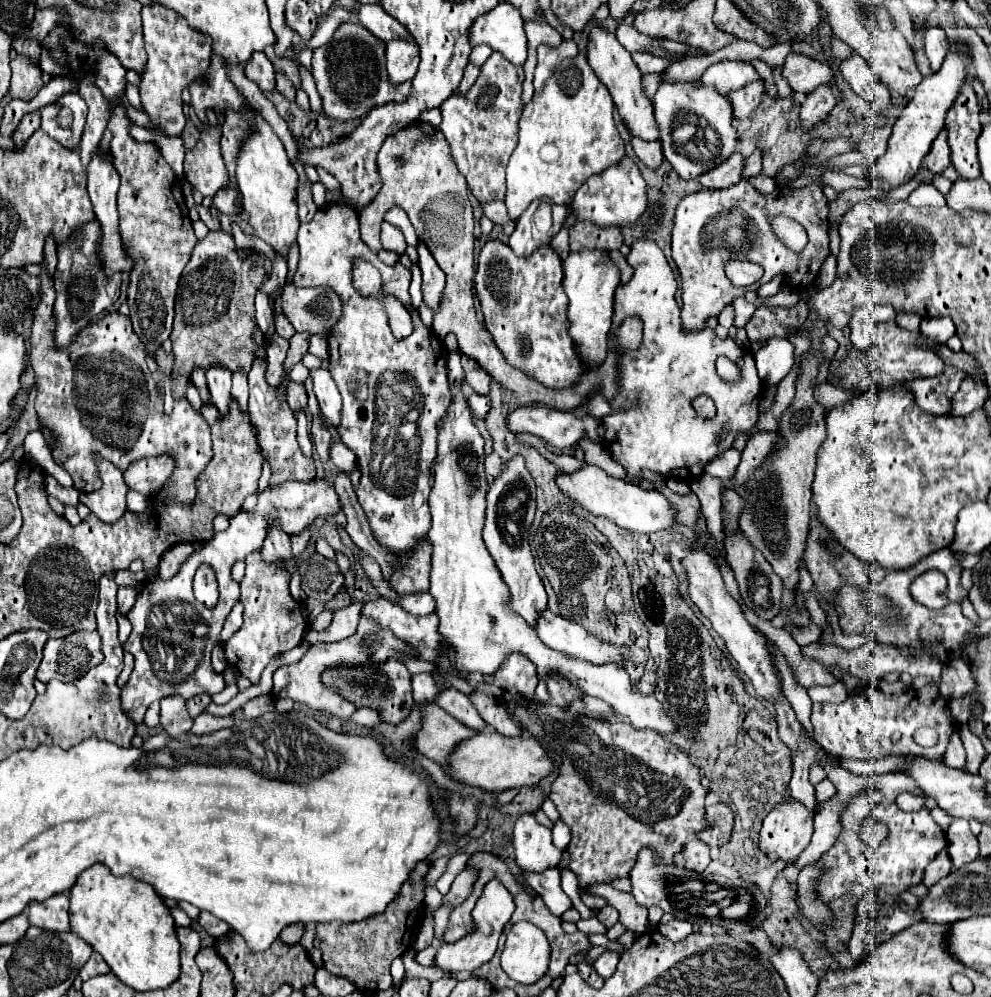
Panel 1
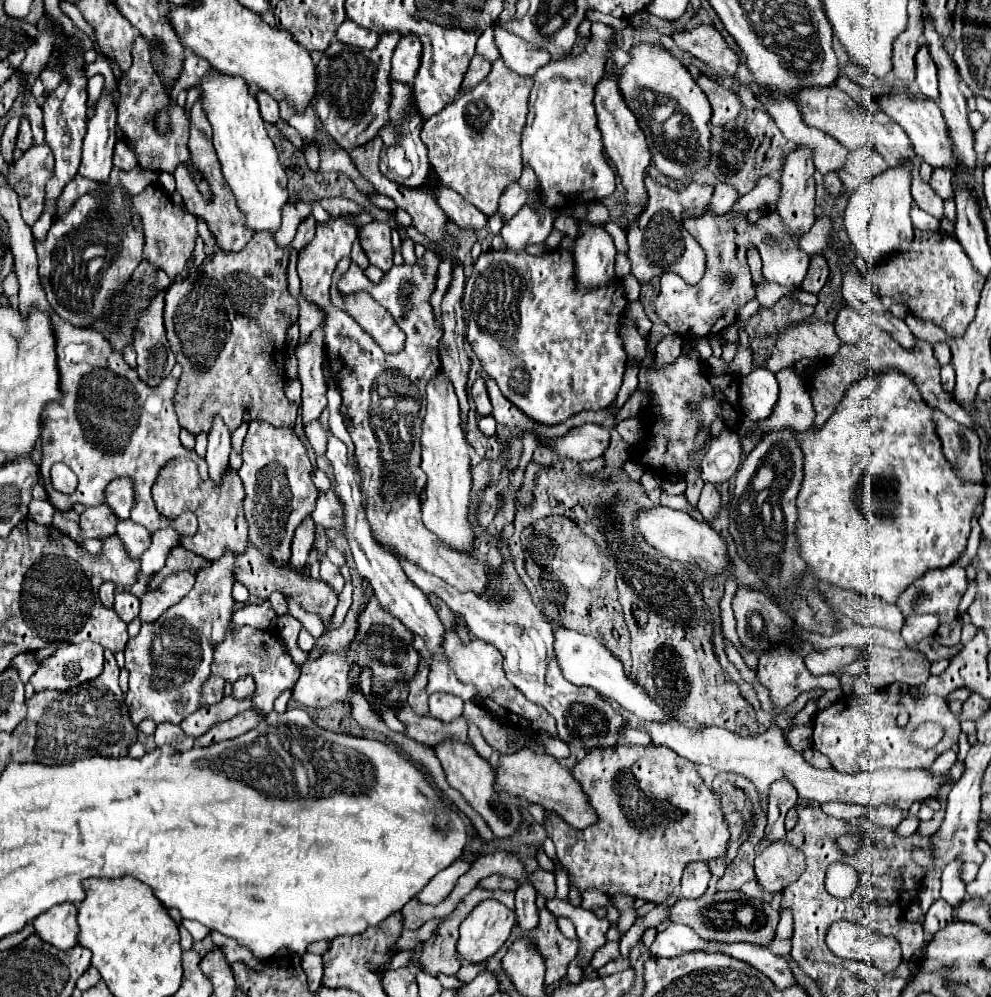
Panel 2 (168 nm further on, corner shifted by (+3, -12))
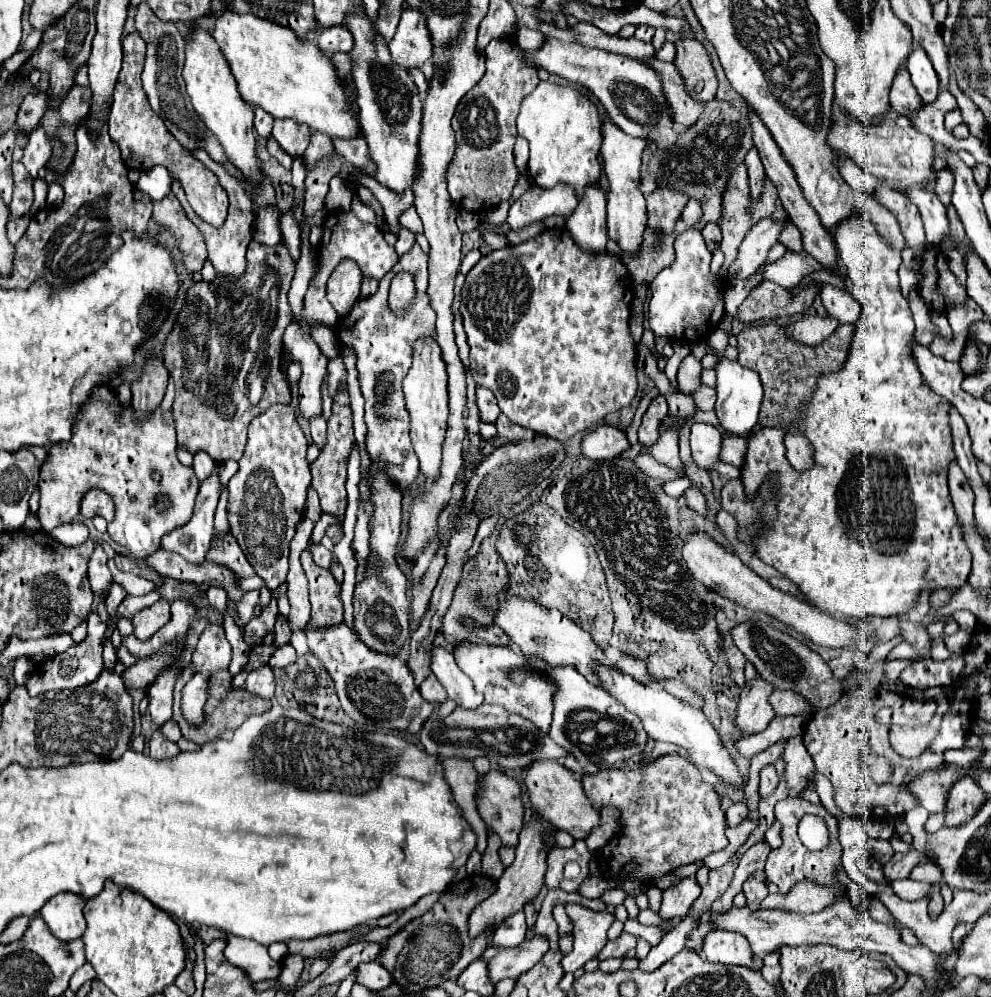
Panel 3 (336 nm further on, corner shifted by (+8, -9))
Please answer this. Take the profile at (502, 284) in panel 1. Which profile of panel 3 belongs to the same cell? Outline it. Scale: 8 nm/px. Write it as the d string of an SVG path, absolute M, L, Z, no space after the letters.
M547 229L541 237L535 237L521 245L511 245L499 251L491 251L479 259L479 263L467 273L465 285L461 289L461 317L467 333L467 341L471 347L469 361L471 361L471 375L477 385L483 385L493 391L497 397L501 413L505 413L513 423L533 429L539 435L547 435L559 441L567 441L577 431L587 431L599 425L599 421L625 405L629 405L637 393L637 379L635 379L635 343L629 333L629 317L631 317L631 301L633 301L633 281L629 279L629 271L625 263L609 253L589 255L581 251L575 241L571 239L567 229Z

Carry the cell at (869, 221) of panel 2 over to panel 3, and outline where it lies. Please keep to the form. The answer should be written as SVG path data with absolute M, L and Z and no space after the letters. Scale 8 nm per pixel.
M857 211L855 217L849 217L845 221L841 221L835 229L835 245L839 251L839 259L843 261L845 273L851 279L853 287L851 293L855 295L855 299L861 303L863 309L863 317L857 323L857 331L855 331L855 339L851 345L851 353L849 359L845 361L845 367L837 373L829 373L823 375L817 381L817 389L815 395L809 403L809 409L805 413L803 425L801 429L805 431L805 435L809 437L809 441L815 447L815 463L811 469L807 471L795 471L791 467L791 463L787 461L785 453L785 429L775 429L775 427L765 427L759 433L755 433L749 441L749 451L741 469L741 477L743 477L743 485L745 491L751 495L757 491L757 487L761 485L763 477L769 475L771 471L779 473L779 483L781 483L781 491L779 491L779 517L777 521L773 521L771 531L763 537L757 539L757 557L761 561L765 561L767 565L775 567L777 571L785 573L785 577L793 579L793 583L797 583L797 587L805 593L807 601L813 603L815 607L823 609L823 611L835 611L835 613L843 613L847 617L861 617L861 619L869 619L869 617L899 617L903 615L909 607L913 607L919 591L933 591L937 587L961 587L967 583L967 575L969 575L969 549L965 549L965 541L961 537L961 529L957 525L957 519L953 517L953 505L949 501L949 489L947 489L947 465L949 465L949 457L953 457L953 441L951 441L951 429L949 429L949 421L947 421L947 411L951 407L949 401L937 397L937 393L933 393L933 389L929 389L929 385L925 385L917 365L913 365L913 359L909 357L909 345L913 341L913 317L909 313L909 305L907 299L901 295L899 291L899 277L897 277L897 269L901 265L901 251L895 249L889 241L885 241L879 231L877 225L869 219L867 211Z

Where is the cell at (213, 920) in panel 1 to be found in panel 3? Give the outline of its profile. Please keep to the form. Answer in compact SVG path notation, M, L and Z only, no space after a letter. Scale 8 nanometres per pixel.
M227 935L227 947L225 957L231 965L245 971L245 975L251 981L263 981L263 979L277 979L281 973L281 965L273 961L267 953L265 945L259 945L257 941Z

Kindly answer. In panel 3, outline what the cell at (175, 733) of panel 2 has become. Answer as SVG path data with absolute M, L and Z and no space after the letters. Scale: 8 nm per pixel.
M157 729L151 739L149 739L149 755L151 757L157 757L157 759L169 759L169 757L175 757L177 753L181 753L179 745L165 739L165 735L161 733L161 729Z

